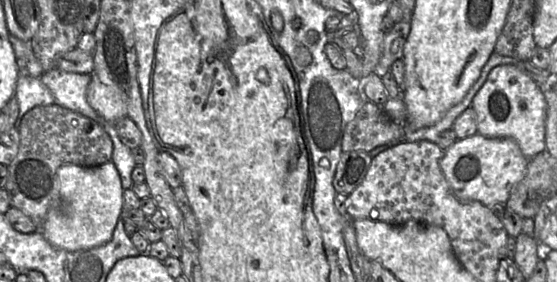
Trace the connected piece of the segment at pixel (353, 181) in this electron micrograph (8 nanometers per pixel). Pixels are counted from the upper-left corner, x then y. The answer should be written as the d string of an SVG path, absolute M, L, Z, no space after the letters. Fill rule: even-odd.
M368 152L342 153L332 182L336 193L351 194L363 182L371 161Z

